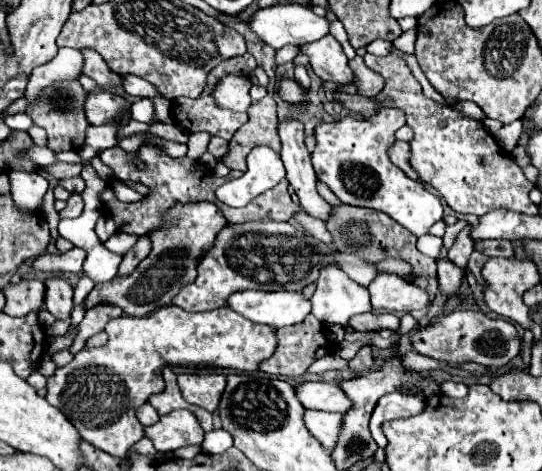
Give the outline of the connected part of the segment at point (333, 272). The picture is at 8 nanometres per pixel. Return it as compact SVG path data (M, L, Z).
M336 261L322 265L310 303L316 319L326 325L346 325L352 315L372 309L368 289L352 281Z

